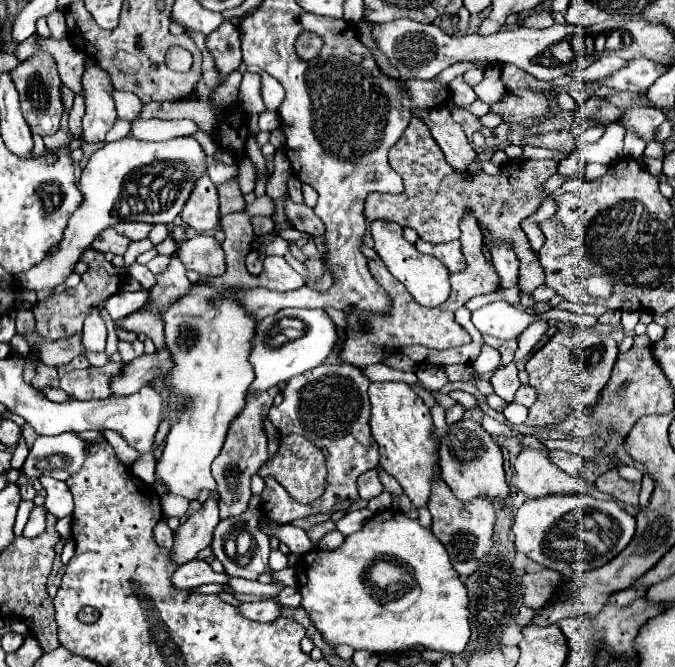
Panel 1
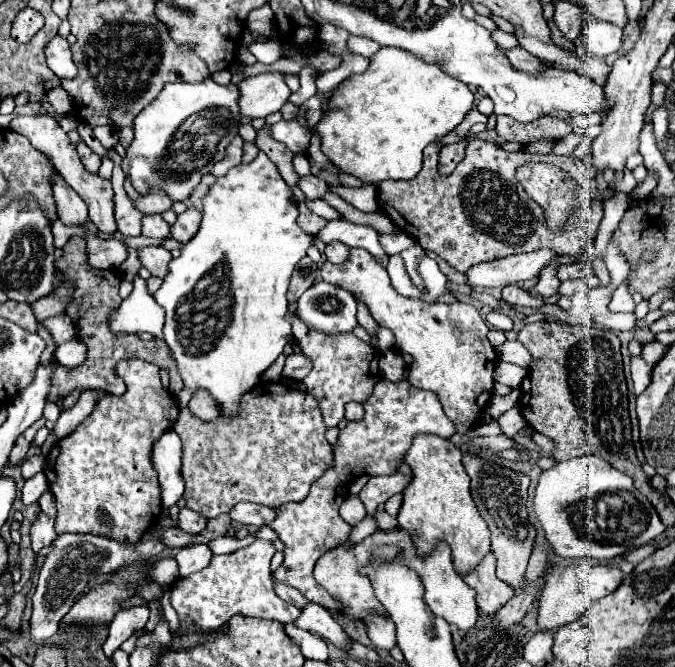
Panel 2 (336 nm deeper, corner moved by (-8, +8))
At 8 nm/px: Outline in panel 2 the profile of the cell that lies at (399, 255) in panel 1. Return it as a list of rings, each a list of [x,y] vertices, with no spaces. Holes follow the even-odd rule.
[[[536,250],[530,254],[516,254],[516,256],[480,262],[466,272],[466,284],[470,288],[518,284],[522,280],[536,278],[544,268],[544,264],[554,258],[556,254],[552,254],[552,250]]]

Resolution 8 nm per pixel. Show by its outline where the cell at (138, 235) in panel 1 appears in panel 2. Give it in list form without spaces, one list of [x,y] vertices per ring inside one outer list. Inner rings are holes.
[[[120,174],[120,180],[112,176],[112,188],[114,188],[114,216],[118,230],[124,236],[140,236],[142,234],[142,212],[132,204],[124,190],[124,174]]]

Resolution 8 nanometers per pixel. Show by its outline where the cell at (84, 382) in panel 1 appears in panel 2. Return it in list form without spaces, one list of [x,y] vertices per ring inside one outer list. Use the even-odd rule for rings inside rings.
[[[40,418],[40,420],[34,422],[24,434],[20,434],[20,438],[16,440],[16,444],[14,444],[12,452],[10,452],[10,462],[12,462],[12,464],[16,464],[16,466],[22,464],[22,460],[24,460],[24,456],[26,456],[26,452],[28,452],[28,446],[32,444],[36,432],[38,432],[44,424],[46,424],[46,418]]]

